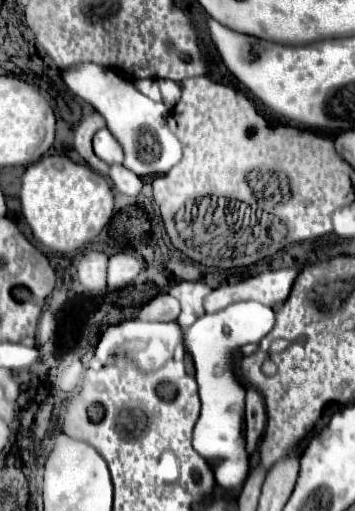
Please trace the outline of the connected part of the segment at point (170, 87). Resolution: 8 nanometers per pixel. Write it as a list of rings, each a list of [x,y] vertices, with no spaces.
[[[158,80],[160,90],[162,90],[162,98],[170,100],[170,102],[178,102],[180,98],[180,84],[172,82],[172,80]]]

